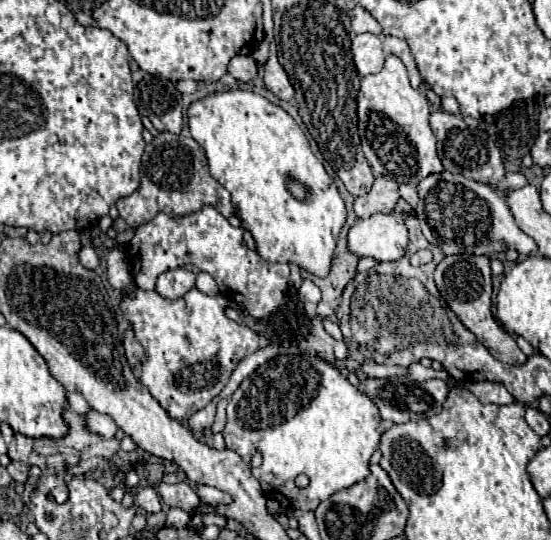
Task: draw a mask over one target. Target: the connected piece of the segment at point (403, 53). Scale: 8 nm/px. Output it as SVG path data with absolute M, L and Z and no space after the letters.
M385 37L385 39L383 39L383 51L385 51L385 53L393 53L393 55L397 55L397 57L403 61L403 65L405 65L407 71L409 71L411 87L413 87L413 89L419 89L421 77L419 77L419 71L417 71L417 65L415 65L415 61L413 61L413 55L411 55L411 49L409 49L407 41L397 39L397 37Z

